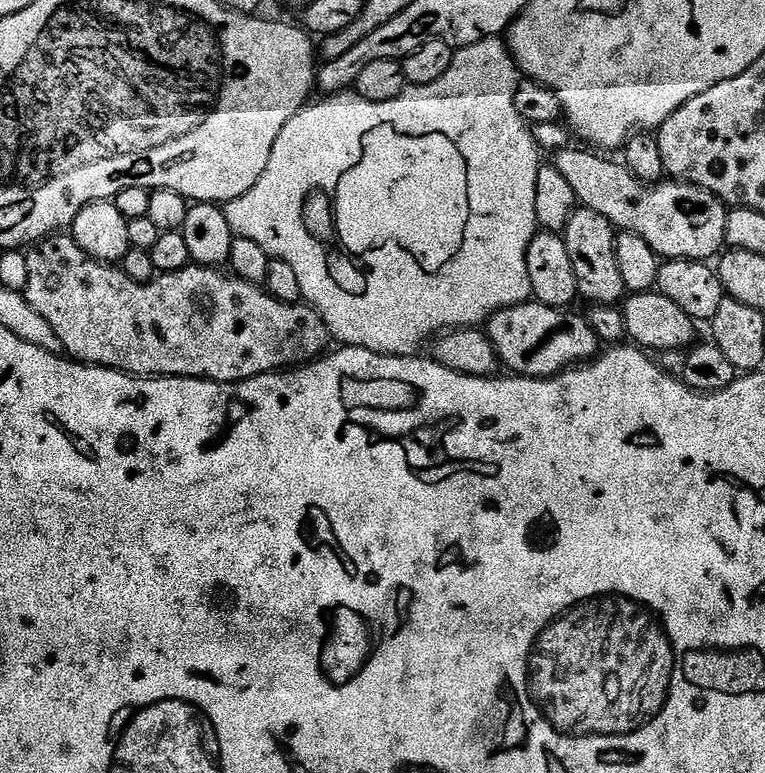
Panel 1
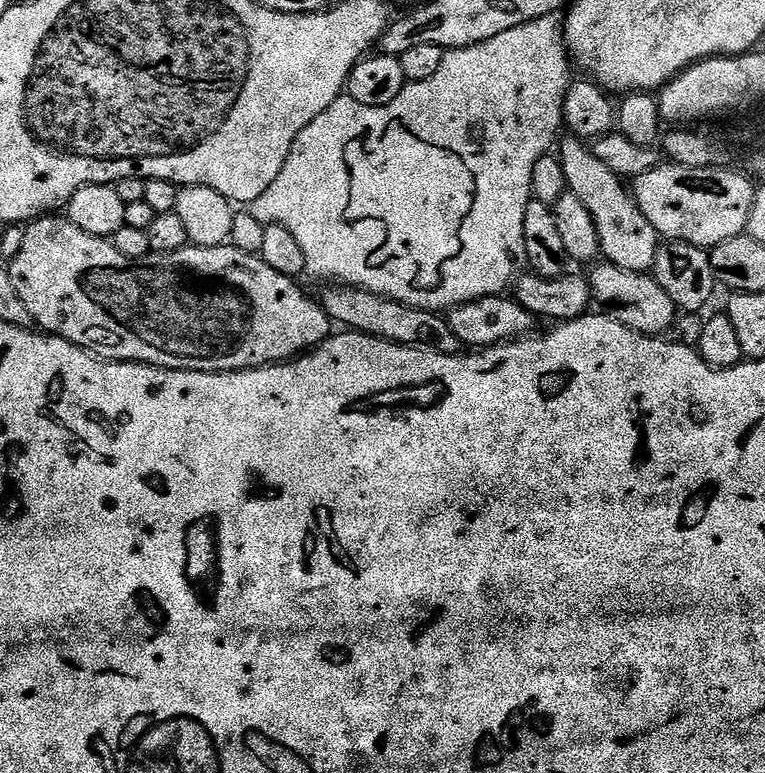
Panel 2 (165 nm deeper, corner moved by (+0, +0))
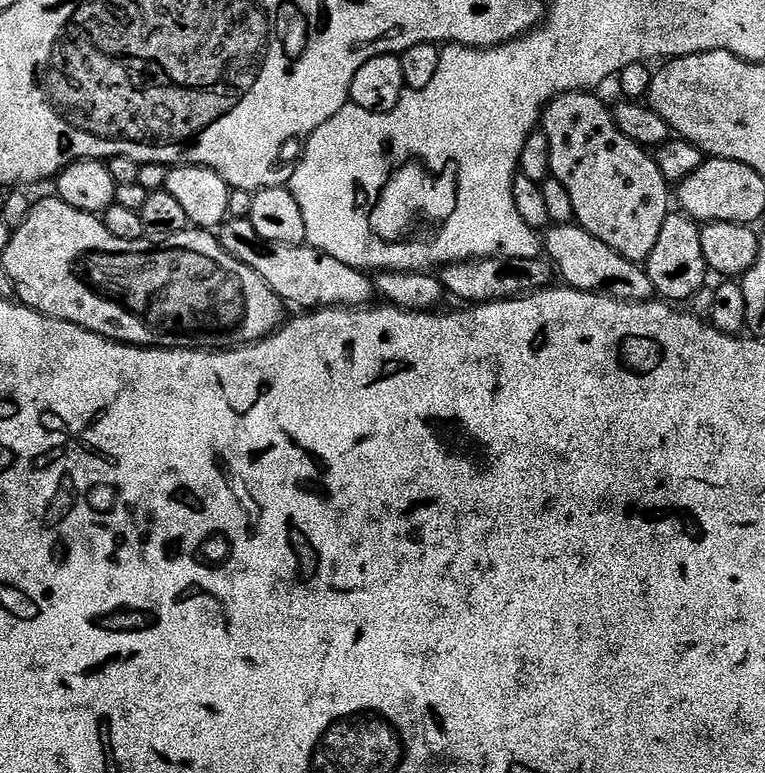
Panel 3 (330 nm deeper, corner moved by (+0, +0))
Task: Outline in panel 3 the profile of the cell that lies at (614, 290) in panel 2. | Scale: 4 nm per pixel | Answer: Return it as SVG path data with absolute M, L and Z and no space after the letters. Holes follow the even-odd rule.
M575 222L558 224L549 229L548 237L543 237L542 248L555 271L560 271L560 276L564 279L561 281L567 287L577 288L580 292L598 292L602 296L631 304L653 299L654 289L648 273L637 261L622 258L622 254L610 250L606 242L594 238L594 234Z

